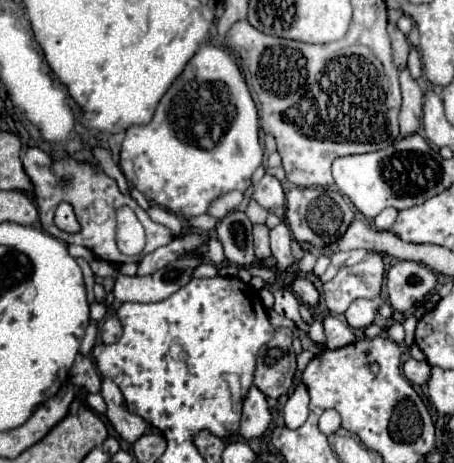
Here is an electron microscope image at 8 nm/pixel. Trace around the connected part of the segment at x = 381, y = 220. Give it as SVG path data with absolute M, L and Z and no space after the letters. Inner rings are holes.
M385 209L383 213L379 213L379 215L373 219L373 225L375 225L379 231L389 231L391 225L395 223L395 217L397 217L397 211L395 211L395 209Z

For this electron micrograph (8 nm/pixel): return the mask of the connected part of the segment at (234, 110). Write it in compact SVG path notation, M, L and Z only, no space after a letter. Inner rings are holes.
M203 45L159 101L153 121L149 125L127 129L119 165L127 183L137 187L151 203L169 209L173 215L191 219L207 213L209 203L221 195L233 189L245 191L251 185L251 175L261 161L263 149L259 145L257 109L247 83L237 63L221 47Z

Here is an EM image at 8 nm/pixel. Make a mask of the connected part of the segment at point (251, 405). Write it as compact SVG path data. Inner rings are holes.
M251 387L247 393L247 399L243 401L243 417L241 417L239 435L245 441L253 437L261 437L269 429L271 421L273 417L271 417L265 395L257 387Z

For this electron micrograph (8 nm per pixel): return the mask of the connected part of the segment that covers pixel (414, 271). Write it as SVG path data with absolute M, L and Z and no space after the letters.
M399 261L391 265L387 273L387 291L391 307L397 311L411 311L429 293L433 293L437 285L437 273L423 263L415 261Z

